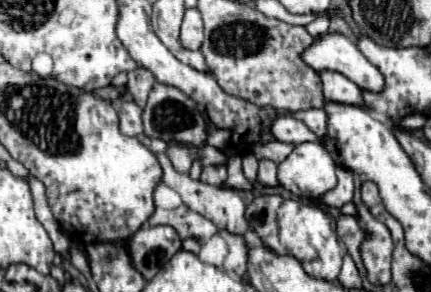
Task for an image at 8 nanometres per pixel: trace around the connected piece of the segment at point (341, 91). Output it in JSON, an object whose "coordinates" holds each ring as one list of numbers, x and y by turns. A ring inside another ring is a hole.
{"coordinates":[[320,71,320,81,324,89,324,99,348,103,348,105,364,105,362,103,362,91,356,83,352,83,348,77,344,77,338,71]]}

